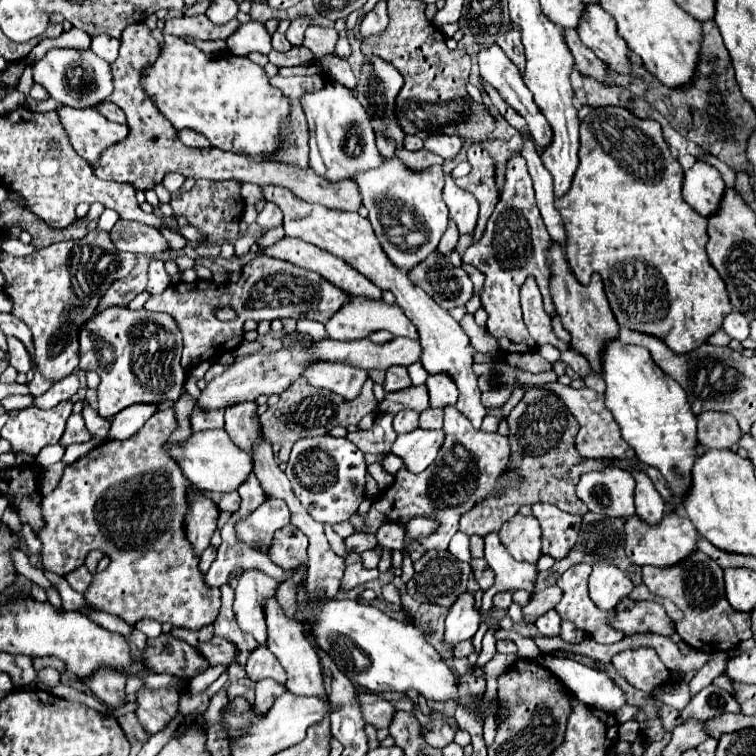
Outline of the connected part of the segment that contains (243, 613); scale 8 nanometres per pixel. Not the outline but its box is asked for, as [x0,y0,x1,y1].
[233,569,280,645]

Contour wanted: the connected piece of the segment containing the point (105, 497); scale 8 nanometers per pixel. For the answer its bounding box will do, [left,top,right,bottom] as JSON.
[36,409,220,629]

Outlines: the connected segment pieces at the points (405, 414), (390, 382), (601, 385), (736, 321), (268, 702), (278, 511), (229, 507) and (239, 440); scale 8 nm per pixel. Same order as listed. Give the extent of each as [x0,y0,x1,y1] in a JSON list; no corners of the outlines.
[[394,409,418,433],[384,367,412,393],[584,369,606,391],[722,311,750,341],[252,679,286,715],[236,499,290,547],[216,493,240,513],[226,401,260,453]]

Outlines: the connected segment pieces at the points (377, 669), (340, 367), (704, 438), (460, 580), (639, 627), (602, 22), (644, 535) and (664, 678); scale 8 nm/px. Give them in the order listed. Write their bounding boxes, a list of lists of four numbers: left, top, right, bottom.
[[316,601,502,719],[304,361,368,399],[698,411,740,449],[414,551,472,607],[608,597,676,637],[578,5,630,75],[626,513,700,567],[612,647,674,693]]

